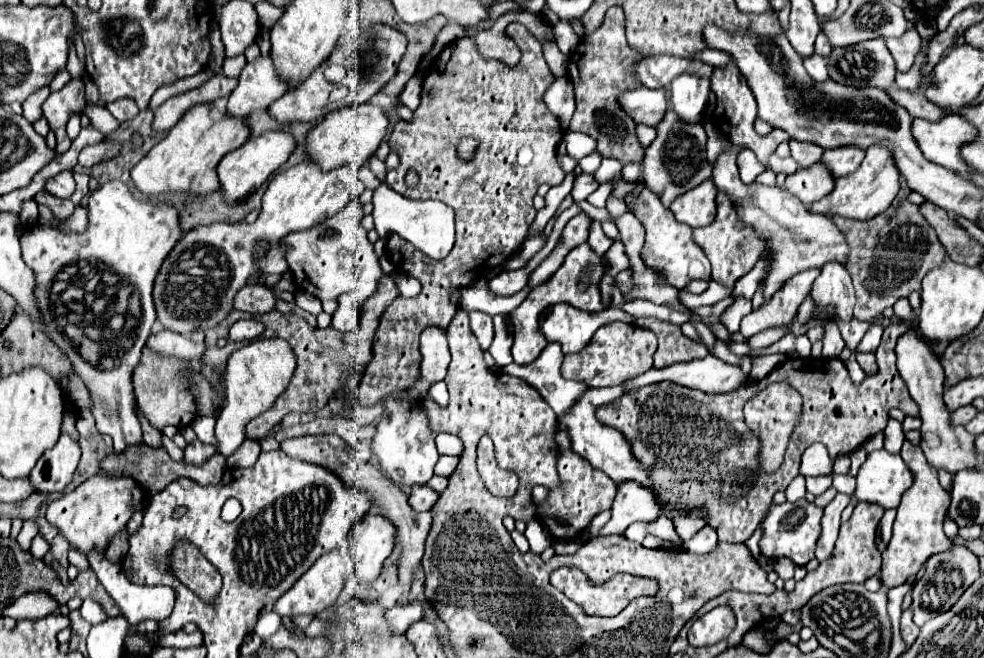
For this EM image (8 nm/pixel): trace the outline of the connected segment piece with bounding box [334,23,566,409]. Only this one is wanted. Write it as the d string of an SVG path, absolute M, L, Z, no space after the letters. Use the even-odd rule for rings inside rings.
M510 23L510 25L506 27L506 34L510 35L510 37L514 37L516 45L518 45L520 51L522 51L522 57L520 57L520 61L518 61L516 67L508 67L506 63L496 61L496 59L484 59L484 57L480 55L480 51L478 51L474 39L470 39L470 37L462 37L462 39L454 41L452 45L446 47L446 49L450 51L450 53L446 55L446 59L444 59L444 55L440 55L440 59L434 63L434 67L424 75L422 93L420 93L420 105L418 105L418 109L414 111L414 119L412 119L412 121L398 121L398 123L394 125L394 129L392 129L392 133L390 133L388 143L390 143L390 149L396 151L396 153L400 155L400 167L388 171L388 175L386 175L388 187L392 187L394 191L398 191L400 195L404 195L404 197L408 197L408 199L438 199L438 201L450 205L450 207L456 211L456 243L454 243L454 249L448 253L448 257L444 257L444 259L440 259L440 261L424 263L422 251L418 251L414 245L406 243L404 239L388 239L386 251L388 251L392 263L394 263L398 269L402 269L402 271L410 273L412 277L416 277L416 279L422 283L422 293L420 293L416 299L396 299L396 301L392 301L392 303L386 307L386 311L384 311L382 317L380 317L376 335L374 335L374 343L372 343L372 361L366 365L366 369L364 369L362 375L356 375L358 379L352 379L352 387L350 387L350 391L348 391L348 399L346 399L346 393L336 393L336 395L334 395L336 399L340 399L340 401L344 403L342 409L346 409L346 405L348 405L350 401L356 403L356 405L362 405L362 407L372 407L372 405L376 405L386 393L390 393L390 391L404 391L404 389L412 387L412 385L418 381L418 371L420 371L420 361L422 361L422 355L420 355L420 351L418 351L418 337L420 337L422 329L426 329L426 327L430 327L430 325L438 325L438 327L444 327L444 329L446 329L448 323L450 323L450 319L452 319L454 313L456 313L456 305L450 303L450 285L462 285L462 287L464 287L464 285L470 285L472 281L476 281L478 277L486 275L488 271L492 271L492 269L504 265L504 263L524 245L524 241L526 241L526 237L528 237L528 231L530 231L532 221L534 221L534 217L536 217L536 211L534 211L534 205L532 205L532 197L536 195L536 189L538 189L542 183L550 183L550 185L562 183L562 179L566 177L566 173L564 173L564 171L560 169L560 165L556 163L556 145L558 145L560 139L562 139L562 127L560 127L558 119L548 111L548 107L546 107L546 103L544 103L544 93L546 93L546 89L554 83L554 75L552 75L552 71L548 69L548 63L546 63L544 53L542 53L542 45L540 45L538 39L536 39L534 35L530 35L530 31L526 31L526 27L520 23ZM466 137L478 139L478 147L476 147L476 151L474 151L474 157L468 159L468 161L464 161L464 159L458 157L458 139L466 139ZM410 167L414 167L414 169L418 171L418 175L420 175L420 183L418 183L416 189L408 189L406 183L404 183L404 175L406 175L406 171L408 171Z

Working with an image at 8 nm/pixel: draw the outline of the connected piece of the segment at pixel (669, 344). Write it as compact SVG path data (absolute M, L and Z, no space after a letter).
M654 317L636 319L636 325L642 325L656 333L658 347L653 356L653 367L662 368L678 362L688 362L706 357L708 349L704 343L698 343L686 337L680 331L680 325L658 321Z

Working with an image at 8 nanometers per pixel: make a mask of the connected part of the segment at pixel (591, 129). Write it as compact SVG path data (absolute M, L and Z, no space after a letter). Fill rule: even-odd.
M610 7L600 29L588 35L570 55L568 77L576 91L576 113L570 121L570 129L594 137L598 143L596 151L602 157L614 157L622 163L642 163L644 147L636 137L636 123L630 119L630 115L626 115L626 111L622 111L622 107L618 107L618 95L622 95L622 91L632 91L634 87L642 85L638 79L634 79L634 67L642 55L628 47L624 21L622 7Z

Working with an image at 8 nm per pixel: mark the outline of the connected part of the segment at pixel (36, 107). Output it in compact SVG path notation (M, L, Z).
M42 87L42 89L38 89L32 97L28 97L24 103L22 103L22 107L24 107L24 117L30 121L30 123L34 123L34 121L38 121L40 117L42 117L42 103L46 101L46 97L50 95L50 89L48 87Z

